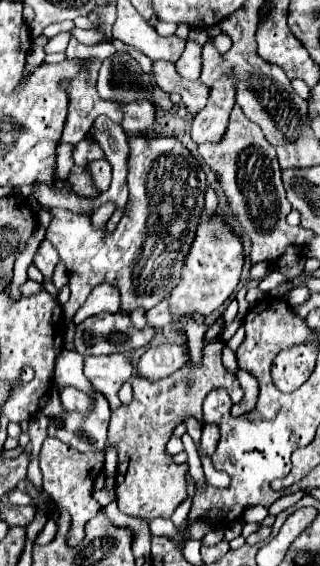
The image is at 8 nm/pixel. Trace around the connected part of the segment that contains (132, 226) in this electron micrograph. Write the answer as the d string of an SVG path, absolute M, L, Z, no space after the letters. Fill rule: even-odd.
M132 136L128 142L127 186L130 188L130 200L112 236L104 238L104 230L92 230L88 216L78 216L70 210L42 208L38 212L38 220L44 228L48 228L46 240L50 240L58 250L60 260L66 264L70 274L72 294L70 300L62 304L66 320L74 318L76 310L102 282L110 282L120 290L122 310L150 310L178 284L182 266L186 264L186 254L190 254L190 246L204 210L204 170L178 138ZM148 188L154 188L154 202L148 198Z

